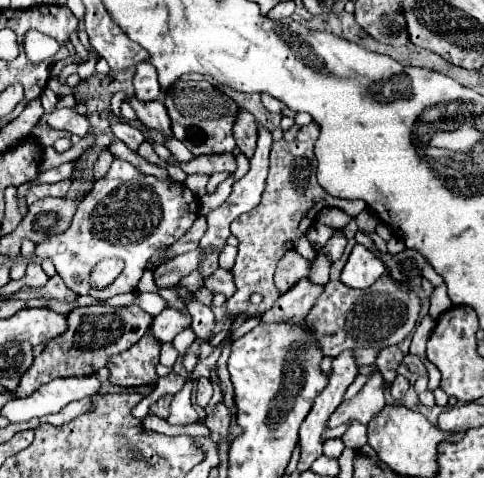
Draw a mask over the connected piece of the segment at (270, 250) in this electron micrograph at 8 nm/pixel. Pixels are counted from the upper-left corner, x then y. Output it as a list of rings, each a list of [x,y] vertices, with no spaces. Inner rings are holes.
[[[309,123],[299,129],[295,141],[291,143],[283,139],[275,141],[271,149],[271,167],[269,167],[267,187],[263,191],[261,203],[253,211],[239,215],[231,223],[231,233],[239,239],[239,253],[233,267],[237,291],[231,299],[227,299],[227,311],[231,315],[241,315],[241,313],[245,313],[247,317],[259,315],[259,313],[265,313],[277,301],[279,293],[273,283],[273,273],[275,273],[277,261],[283,257],[283,245],[287,241],[293,243],[297,237],[305,235],[305,231],[313,225],[317,213],[323,207],[339,207],[351,217],[357,217],[367,207],[367,203],[361,199],[349,199],[349,201],[337,199],[329,195],[317,183],[317,177],[315,177],[317,159],[313,153],[313,145],[317,137],[319,137],[317,123]],[[253,293],[263,295],[263,301],[259,305],[251,303]]]

